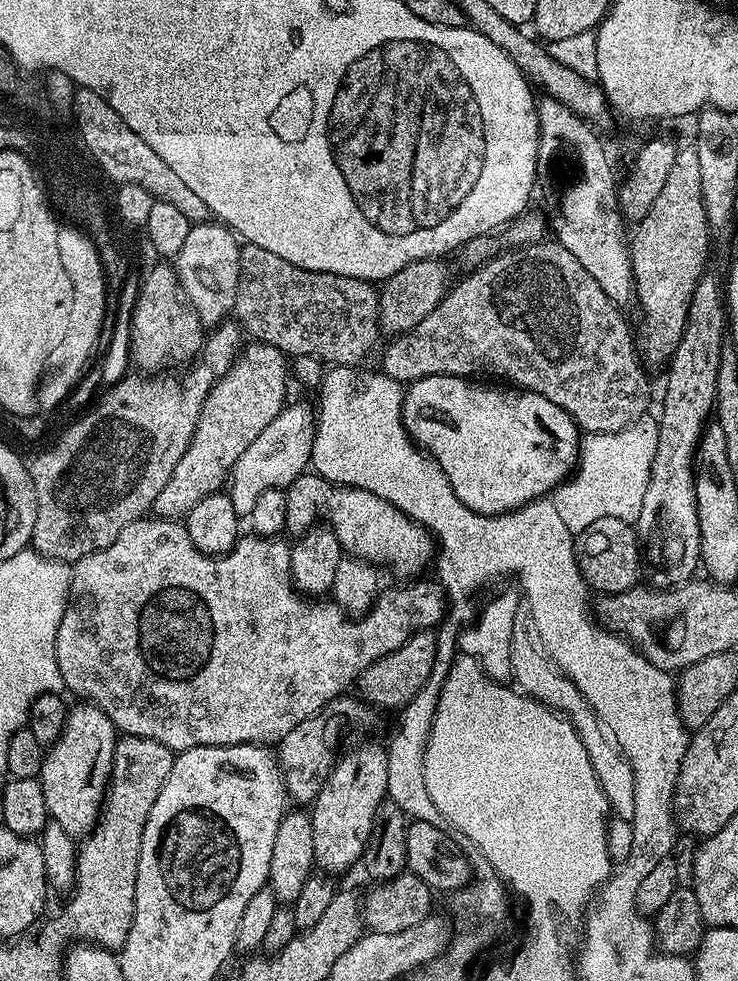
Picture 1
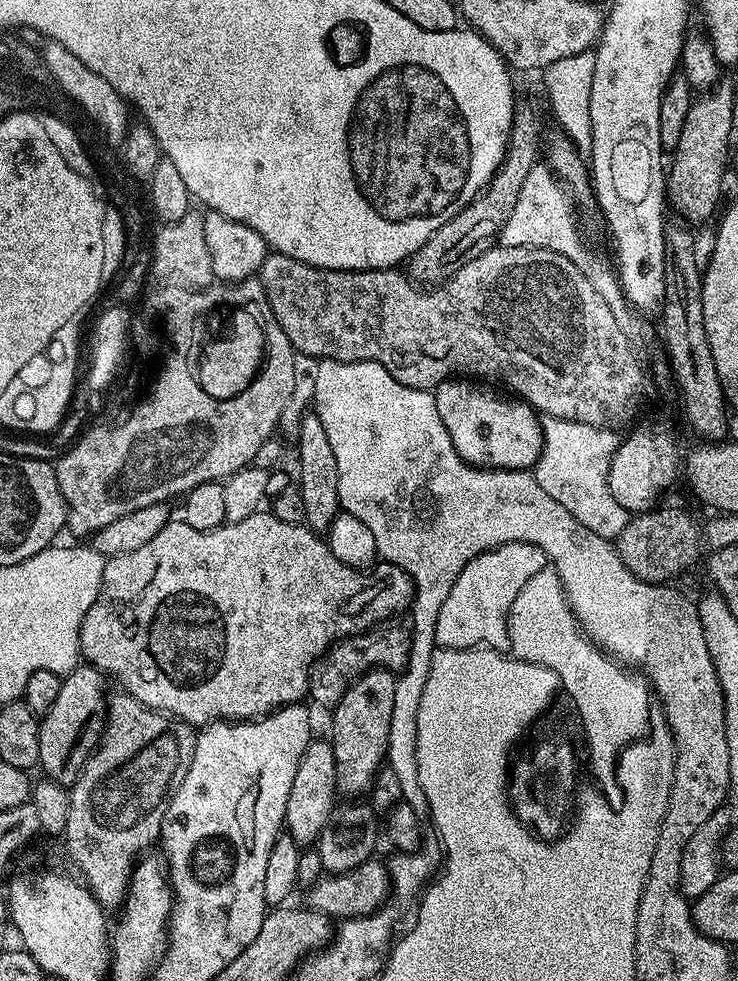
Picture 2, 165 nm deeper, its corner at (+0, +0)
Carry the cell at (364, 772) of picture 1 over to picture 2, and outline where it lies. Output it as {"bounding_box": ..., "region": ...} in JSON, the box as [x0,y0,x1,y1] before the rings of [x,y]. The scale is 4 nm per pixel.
{"bounding_box":[330,668,396,793],"region":[[[373,668],[352,683],[331,709],[332,736],[330,743],[336,763],[336,791],[367,793],[372,780],[385,763],[390,738],[390,714],[394,714],[396,676],[385,668]]]}

